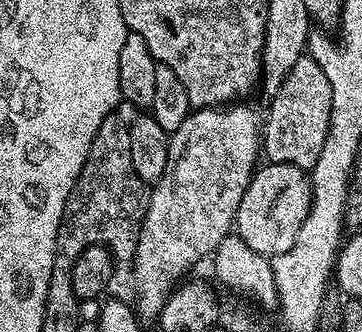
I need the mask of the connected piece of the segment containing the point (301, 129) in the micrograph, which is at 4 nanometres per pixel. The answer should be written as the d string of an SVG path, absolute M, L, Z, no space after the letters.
M309 57L296 61L296 65L288 69L280 89L269 102L270 112L264 115L264 126L260 131L260 147L265 158L271 163L287 163L303 169L314 167L316 157L320 157L320 149L324 149L332 113L332 85L328 85L328 77L324 77L324 71L320 69L320 65L316 65L316 61Z

